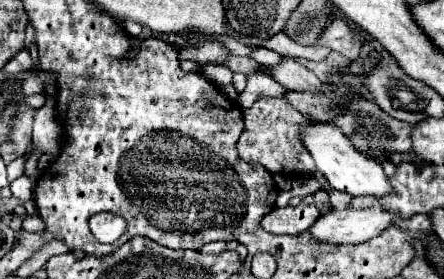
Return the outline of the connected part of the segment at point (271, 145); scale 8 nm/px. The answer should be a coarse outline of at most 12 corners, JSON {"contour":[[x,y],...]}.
{"contour":[[287,99],[243,113],[239,157],[271,173],[317,173],[299,141],[311,121]]}

